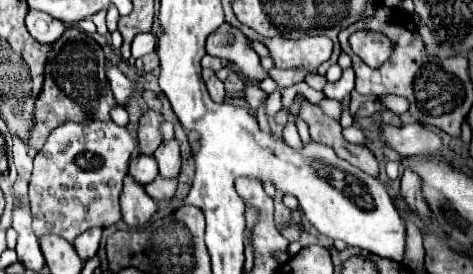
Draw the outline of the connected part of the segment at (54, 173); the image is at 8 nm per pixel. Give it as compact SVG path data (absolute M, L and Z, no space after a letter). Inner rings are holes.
M68 121L68 123L64 123L62 127L58 127L58 129L48 137L44 149L34 157L34 171L32 171L32 179L30 179L30 207L32 207L32 231L34 231L34 235L36 235L38 239L40 239L42 235L58 235L58 237L64 237L66 241L72 243L80 233L84 233L84 231L88 231L88 229L92 229L92 227L104 229L104 227L110 227L110 225L118 223L118 221L122 219L118 195L120 195L120 191L122 191L122 179L124 179L126 173L128 173L128 159L130 159L130 155L132 155L134 149L136 149L136 139L128 133L126 127L118 127L116 123L86 121L86 123L78 125L78 123Z

